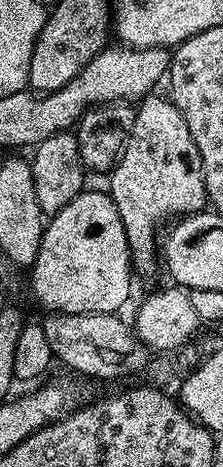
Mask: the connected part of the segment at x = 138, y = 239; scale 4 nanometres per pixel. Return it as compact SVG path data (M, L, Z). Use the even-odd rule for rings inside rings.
M157 94L150 95L140 101L133 117L133 128L129 131L125 146L117 163L108 173L107 191L119 210L119 218L123 222L123 230L127 234L129 254L134 265L149 264L157 252L157 227L172 216L185 218L206 207L205 174L201 170L201 155L191 138L191 130L187 130L187 122L183 114L174 106L172 99L160 100Z

